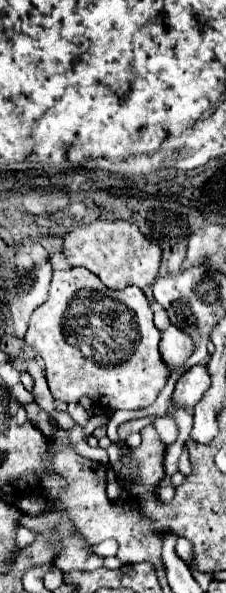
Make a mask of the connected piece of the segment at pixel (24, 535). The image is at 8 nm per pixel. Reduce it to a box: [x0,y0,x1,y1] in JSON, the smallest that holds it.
[16,525,35,548]

